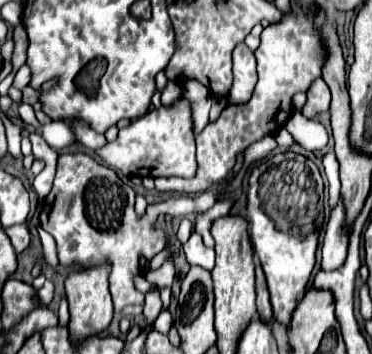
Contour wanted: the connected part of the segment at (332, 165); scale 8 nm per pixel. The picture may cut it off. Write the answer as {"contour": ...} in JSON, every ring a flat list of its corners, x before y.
{"contour":[[325,154,323,156,323,166,325,166,325,174,327,174,327,182,329,182,329,210,333,210,333,204,339,200,339,162,335,158,335,154]]}

